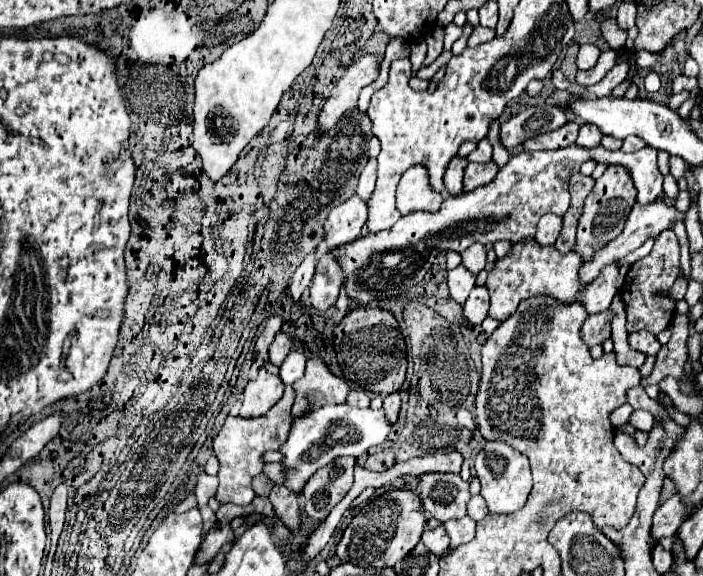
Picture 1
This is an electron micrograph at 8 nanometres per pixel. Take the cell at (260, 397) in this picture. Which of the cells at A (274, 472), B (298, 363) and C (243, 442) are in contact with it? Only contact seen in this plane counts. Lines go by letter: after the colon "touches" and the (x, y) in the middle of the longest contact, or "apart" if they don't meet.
A: apart
B: touches (281, 380)
C: touches (267, 410)

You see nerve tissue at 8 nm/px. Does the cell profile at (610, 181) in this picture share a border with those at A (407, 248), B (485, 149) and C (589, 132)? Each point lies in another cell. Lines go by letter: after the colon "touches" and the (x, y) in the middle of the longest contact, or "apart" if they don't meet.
A: touches (630, 177)
B: apart
C: apart

